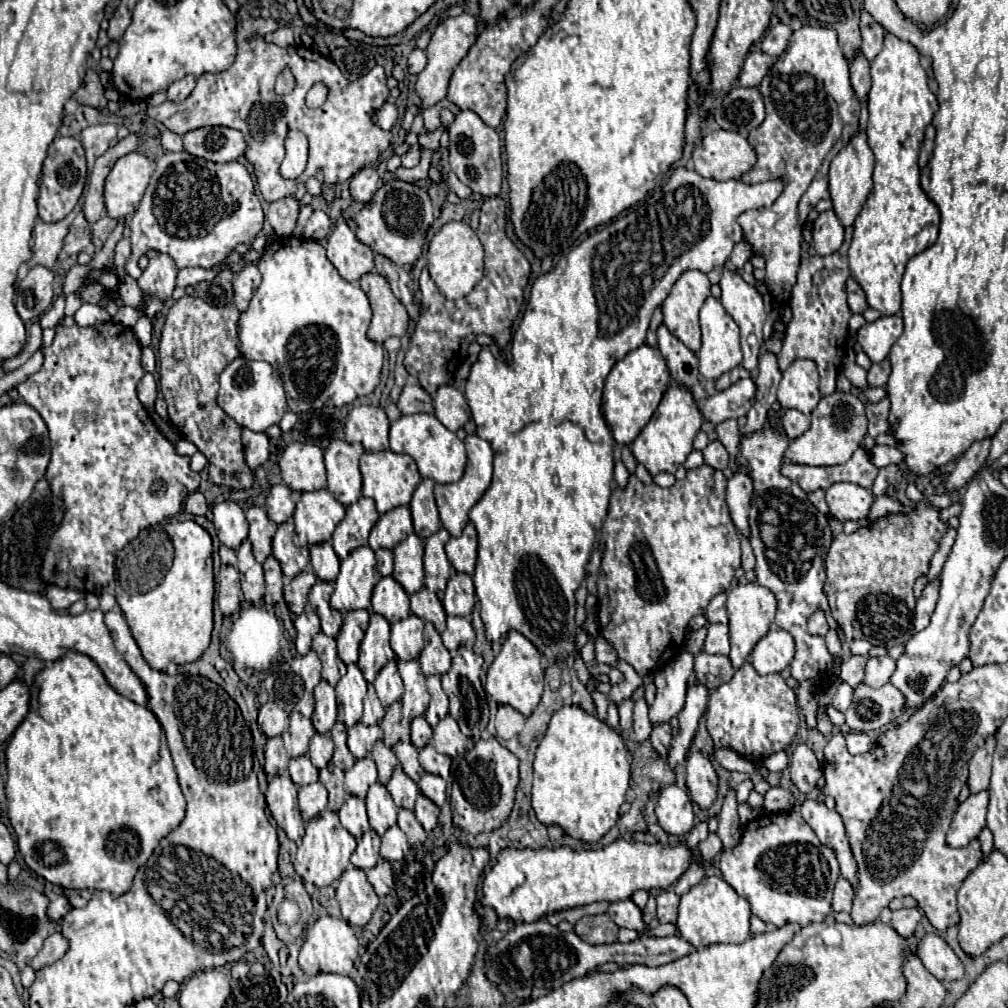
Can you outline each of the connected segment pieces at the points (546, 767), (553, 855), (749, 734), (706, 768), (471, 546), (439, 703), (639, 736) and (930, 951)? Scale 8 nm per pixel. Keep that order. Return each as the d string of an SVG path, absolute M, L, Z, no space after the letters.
M562 706L536 750L532 808L542 824L556 824L568 836L598 842L618 820L630 782L630 756L622 736L582 706Z
M618 838L616 842L600 850L572 850L568 846L542 848L542 850L516 850L506 848L500 852L498 862L484 876L484 906L496 910L500 918L510 918L518 922L536 922L544 914L568 910L600 900L616 902L630 898L636 890L664 890L670 888L688 868L694 848L680 844L662 846L626 842Z
M750 662L738 668L728 684L722 684L712 692L706 720L716 748L730 748L750 762L758 762L774 752L786 750L796 738L800 724L796 694L786 680L780 674L760 676Z
M688 750L686 754L686 786L700 808L708 808L716 798L718 776L710 760L700 752Z
M466 524L462 536L458 538L450 538L446 544L446 556L450 560L450 564L456 568L456 572L464 572L464 574L474 574L474 566L476 566L476 528L472 524Z
M428 676L428 692L432 696L430 706L426 710L426 720L434 728L438 720L442 720L448 714L448 696L444 694L440 686L440 676Z
M643 698L635 702L633 710L633 730L634 739L639 743L648 740L652 731L652 724L650 724L648 712L649 707Z
M926 934L920 940L918 958L928 968L928 972L940 980L952 982L952 980L960 980L964 976L962 962L938 934Z

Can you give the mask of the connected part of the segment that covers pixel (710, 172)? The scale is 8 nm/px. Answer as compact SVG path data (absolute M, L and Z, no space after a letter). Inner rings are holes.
M716 130L704 136L692 152L694 170L706 178L740 178L756 162L756 152L738 132Z

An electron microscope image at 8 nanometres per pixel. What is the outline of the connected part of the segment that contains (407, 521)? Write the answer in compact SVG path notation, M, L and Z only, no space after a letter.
M398 506L386 514L382 514L376 522L376 526L370 532L368 546L372 550L388 548L392 550L396 544L400 544L408 534L412 534L412 516L408 506Z

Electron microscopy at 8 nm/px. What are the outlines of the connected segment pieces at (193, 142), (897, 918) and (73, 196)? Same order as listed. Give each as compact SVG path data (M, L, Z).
M204 126L184 134L184 148L188 154L210 162L232 162L246 150L244 138L234 128Z
M902 908L892 912L892 928L896 928L896 932L900 932L902 936L912 936L916 932L916 926L920 922L920 912L918 908Z
M56 138L50 148L48 148L48 156L42 164L42 172L38 178L38 216L44 222L56 222L62 220L78 202L78 198L82 196L82 188L86 182L86 156L84 156L84 148L82 142L78 138Z

